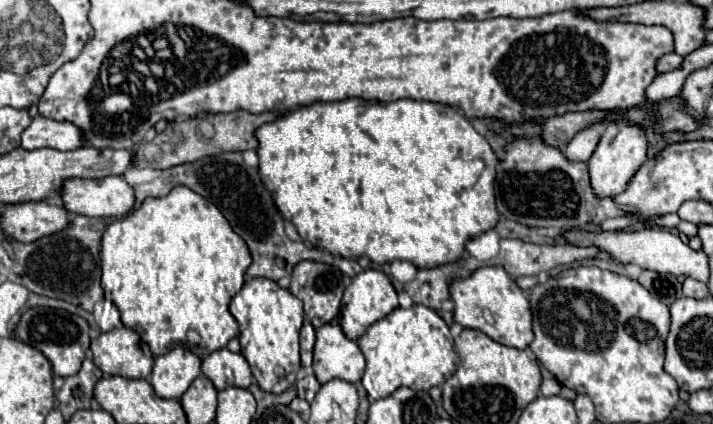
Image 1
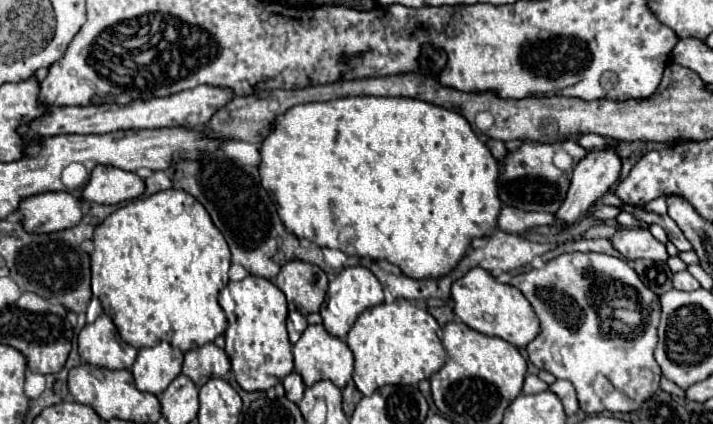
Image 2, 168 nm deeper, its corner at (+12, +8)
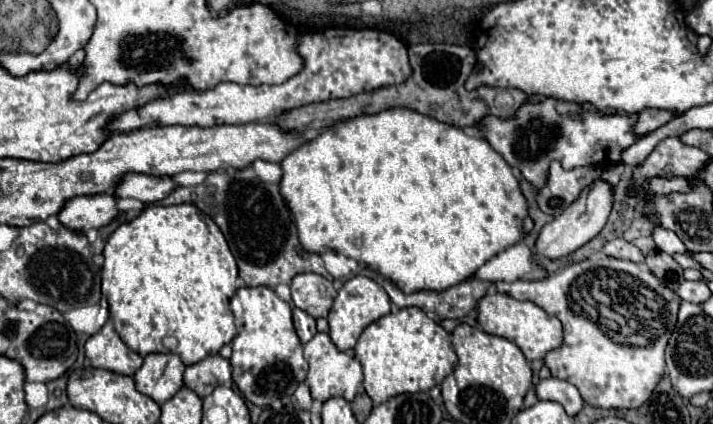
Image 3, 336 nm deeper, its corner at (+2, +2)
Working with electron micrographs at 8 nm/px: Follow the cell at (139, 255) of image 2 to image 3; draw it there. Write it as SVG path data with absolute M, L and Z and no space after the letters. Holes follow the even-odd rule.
M178 204L144 208L132 222L124 222L114 230L106 242L104 258L101 292L110 304L110 318L124 344L140 356L178 353L182 362L190 366L210 354L218 354L220 348L230 344L236 336L230 298L236 294L238 266L224 234L198 206Z

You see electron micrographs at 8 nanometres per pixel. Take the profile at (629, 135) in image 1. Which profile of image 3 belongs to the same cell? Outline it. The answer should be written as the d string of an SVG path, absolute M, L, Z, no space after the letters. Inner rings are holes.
M602 178L594 180L588 188L584 188L580 192L580 196L560 214L556 216L552 222L548 222L536 242L536 262L540 262L542 258L562 258L572 254L574 250L578 250L580 246L584 246L586 242L590 242L606 224L610 212L612 212L612 200L614 200L614 188L604 182Z

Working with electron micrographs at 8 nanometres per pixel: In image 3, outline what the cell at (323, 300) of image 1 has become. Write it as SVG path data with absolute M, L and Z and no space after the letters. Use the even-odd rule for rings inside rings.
M304 272L294 276L290 288L292 288L292 300L296 308L308 312L314 318L328 316L332 302L336 298L332 280L314 272Z

